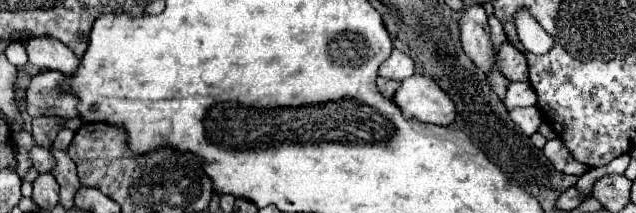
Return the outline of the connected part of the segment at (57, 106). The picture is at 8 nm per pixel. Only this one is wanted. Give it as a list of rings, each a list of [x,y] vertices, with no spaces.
[[[45,70],[33,76],[29,90],[25,94],[25,110],[31,118],[39,116],[77,116],[77,98],[73,94],[63,94],[59,90],[65,76],[61,72]]]

